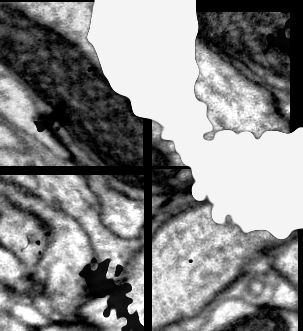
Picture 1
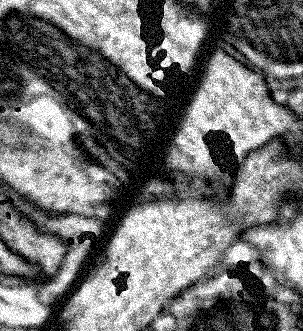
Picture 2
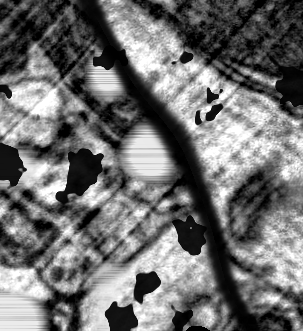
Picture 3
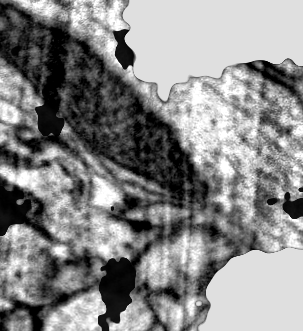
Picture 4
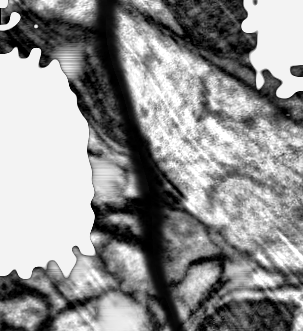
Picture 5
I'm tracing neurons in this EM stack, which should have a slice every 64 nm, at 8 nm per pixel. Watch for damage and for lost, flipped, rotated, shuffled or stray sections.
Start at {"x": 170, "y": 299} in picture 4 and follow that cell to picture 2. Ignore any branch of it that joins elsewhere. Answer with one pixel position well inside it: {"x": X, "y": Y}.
{"x": 164, "y": 326}

